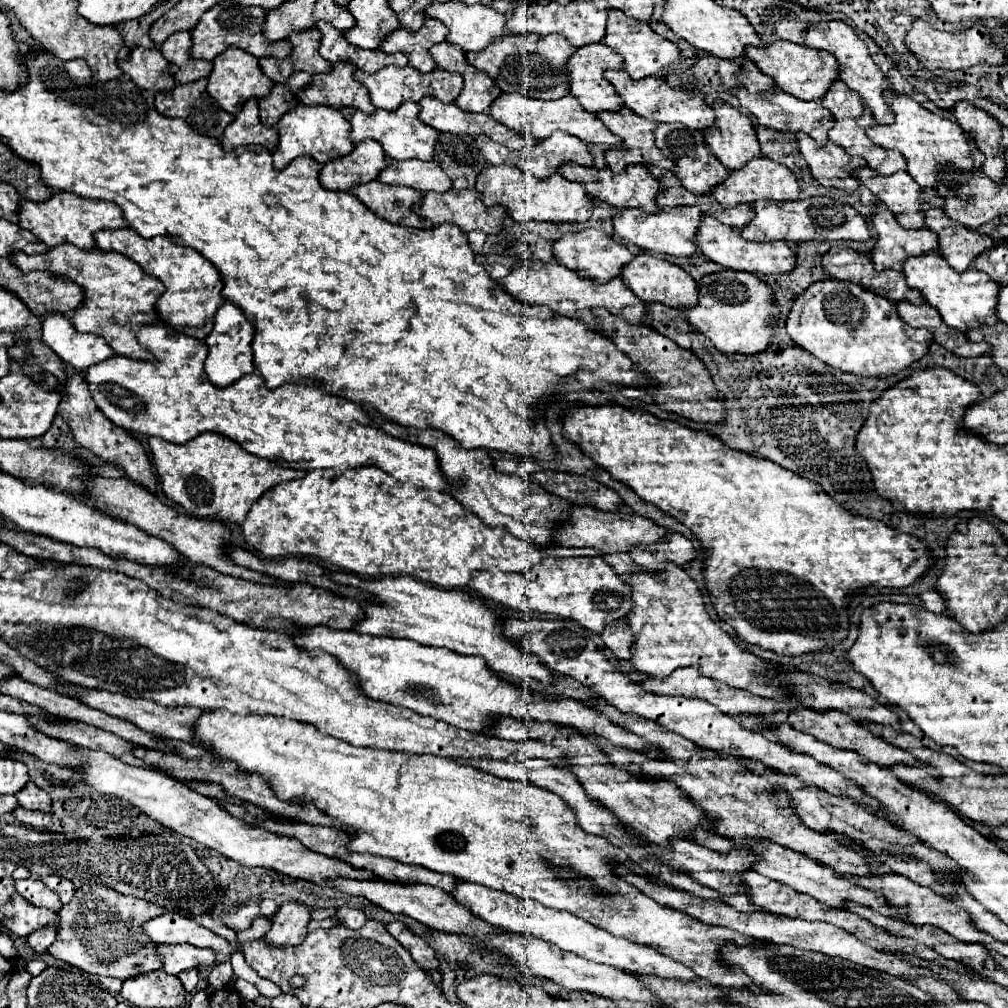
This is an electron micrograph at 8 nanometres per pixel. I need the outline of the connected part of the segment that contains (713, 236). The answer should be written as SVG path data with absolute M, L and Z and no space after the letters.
M703 215L695 243L697 243L697 251L701 255L723 265L725 269L753 271L753 273L787 273L795 265L795 253L791 251L789 243L783 243L783 241L771 241L771 243L745 241L737 229L719 223L719 219L715 219L713 215Z

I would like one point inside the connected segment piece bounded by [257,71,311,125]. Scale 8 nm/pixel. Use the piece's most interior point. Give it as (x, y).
(283, 96)

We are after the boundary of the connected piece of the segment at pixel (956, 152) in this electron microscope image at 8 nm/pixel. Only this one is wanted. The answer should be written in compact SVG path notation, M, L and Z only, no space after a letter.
M885 91L883 93L887 105L891 107L895 121L891 125L873 125L867 127L867 137L883 147L883 149L897 149L907 159L907 173L921 185L921 187L937 187L939 185L939 171L955 171L955 169L981 169L983 155L975 147L975 141L959 127L959 123L951 119L943 119L917 103L911 95L899 91Z

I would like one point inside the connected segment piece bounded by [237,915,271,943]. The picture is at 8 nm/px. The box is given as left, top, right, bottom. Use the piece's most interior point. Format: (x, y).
(261, 925)

